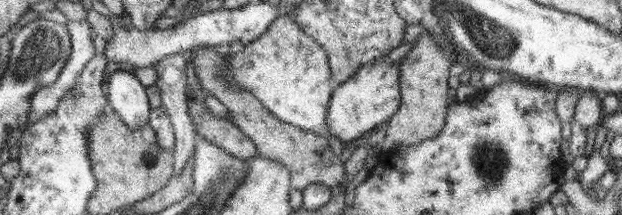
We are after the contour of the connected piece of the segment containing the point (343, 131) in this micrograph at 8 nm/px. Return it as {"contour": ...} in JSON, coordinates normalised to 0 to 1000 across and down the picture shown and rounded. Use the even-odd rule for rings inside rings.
{"contour":[[[622,265],[590,298],[558,377],[537,395],[534,470],[523,535],[523,577],[529,595],[529,633],[542,633],[551,670],[561,670],[584,619],[603,600],[619,572],[645,488],[645,419],[641,419],[643,279],[622,279]]]}

